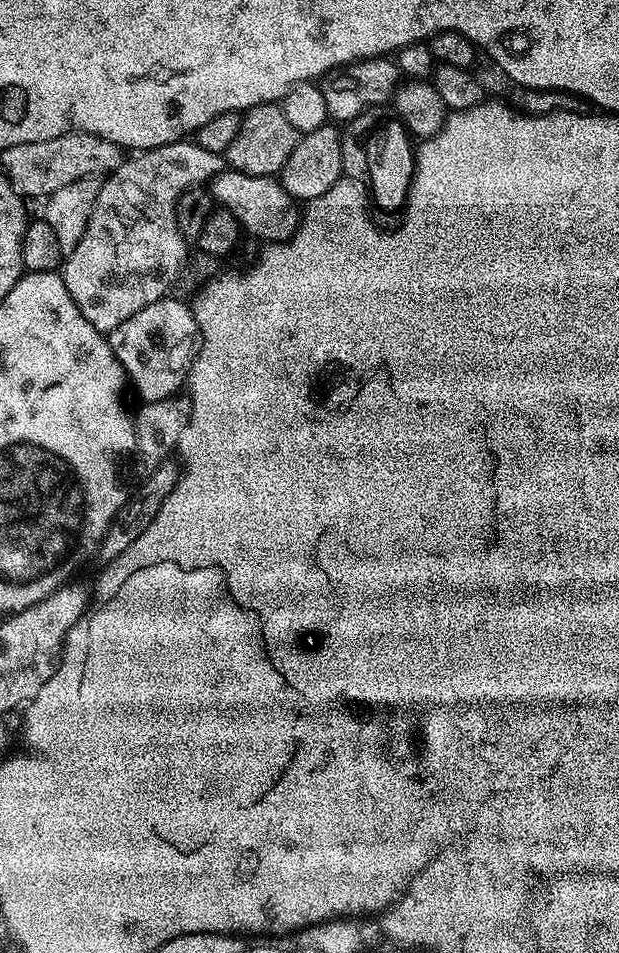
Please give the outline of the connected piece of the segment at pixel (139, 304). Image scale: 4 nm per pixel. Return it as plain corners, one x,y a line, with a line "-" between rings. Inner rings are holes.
183,139
174,144
137,151
108,173
101,183
98,202
94,202
94,214
90,214
86,234
82,234
82,242
67,253
62,265
70,298
74,298
78,310
82,310
98,331
109,334
126,318
173,291
172,283
180,276
186,247
184,235
178,230
176,221
178,198
187,188
207,185
216,173
225,171
225,168
226,160
221,153
202,150
202,146

